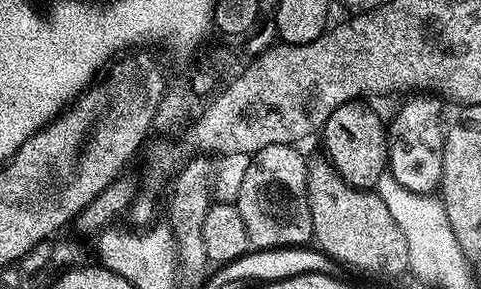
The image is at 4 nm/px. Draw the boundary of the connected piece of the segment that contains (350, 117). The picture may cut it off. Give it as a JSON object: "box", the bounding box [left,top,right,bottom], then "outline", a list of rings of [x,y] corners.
{"box":[320,100,387,190],"outline":[[[361,100],[349,101],[336,107],[336,111],[328,115],[320,131],[321,137],[322,149],[326,152],[323,153],[325,160],[330,162],[340,179],[344,179],[344,183],[352,188],[373,190],[378,180],[387,172],[384,121]]]}

